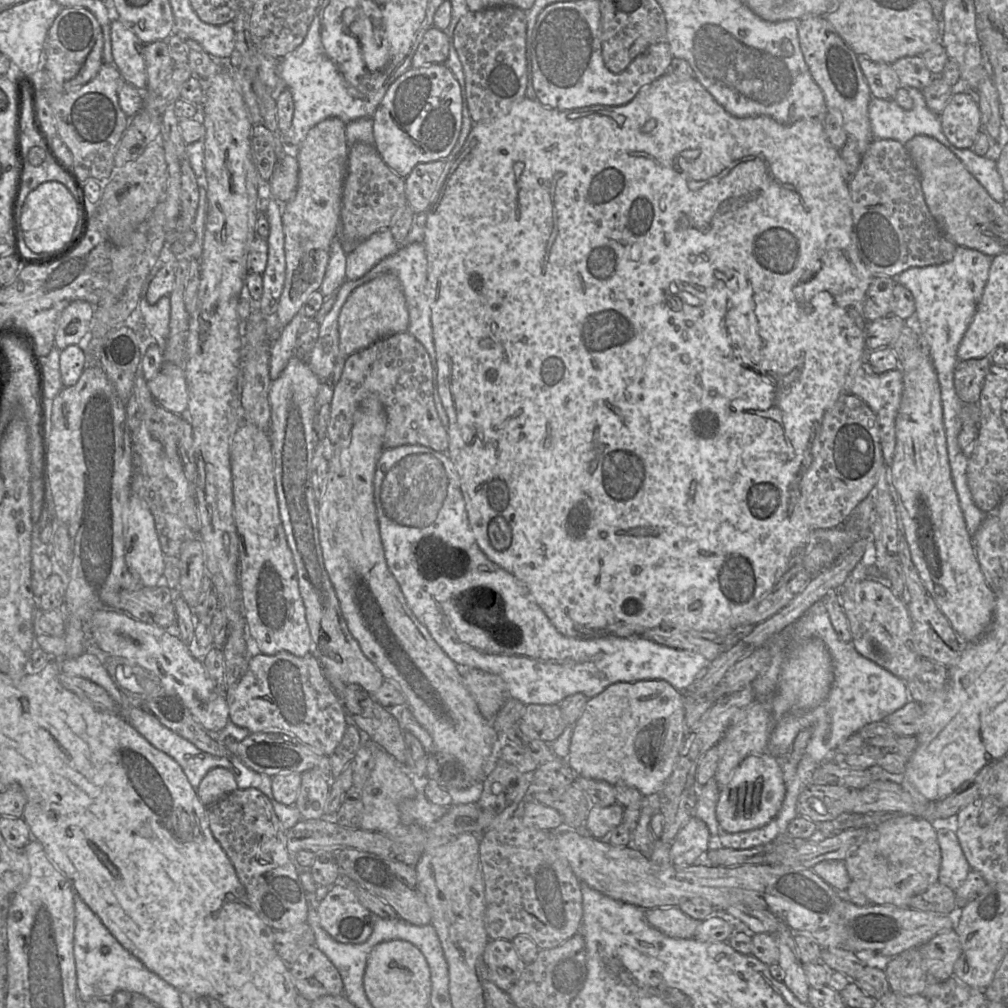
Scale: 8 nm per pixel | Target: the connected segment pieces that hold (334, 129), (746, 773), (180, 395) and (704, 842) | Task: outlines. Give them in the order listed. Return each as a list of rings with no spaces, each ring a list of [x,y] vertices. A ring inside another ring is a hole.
[[[330,117],[312,127],[304,141],[294,149],[294,156],[298,163],[297,189],[292,200],[282,204],[281,212],[284,232],[285,279],[275,314],[282,326],[286,326],[299,312],[308,297],[319,290],[329,262],[331,243],[335,237],[339,237],[341,199],[350,148],[345,132],[346,124],[337,117]]]
[[[767,751],[747,756],[735,769],[729,783],[720,790],[716,818],[721,830],[737,833],[765,826],[778,814],[785,795],[786,785],[777,759]]]
[[[163,361],[155,377],[147,381],[147,386],[159,406],[184,417],[188,407],[188,389],[183,366]]]
[[[692,816],[671,843],[670,857],[673,865],[688,867],[701,861],[712,847],[707,825]]]

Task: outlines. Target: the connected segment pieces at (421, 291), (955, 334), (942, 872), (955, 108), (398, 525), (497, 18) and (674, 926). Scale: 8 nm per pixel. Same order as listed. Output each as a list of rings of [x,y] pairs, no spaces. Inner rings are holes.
[[[411,243],[400,245],[398,251],[376,264],[363,277],[362,284],[373,279],[374,277],[392,272],[395,274],[404,290],[404,303],[406,305],[406,313],[408,314],[407,332],[420,342],[425,348],[432,366],[434,368],[434,384],[435,384],[435,354],[433,350],[433,337],[429,335],[428,322],[430,320],[430,307],[427,299],[426,280],[427,280],[427,259],[423,243]]]
[[[957,246],[953,258],[948,262],[940,265],[911,267],[901,272],[897,277],[892,277],[896,282],[906,287],[914,297],[915,327],[927,345],[927,352],[937,374],[951,476],[967,531],[972,538],[989,513],[984,513],[975,505],[967,483],[966,469],[969,458],[963,454],[958,444],[958,435],[963,426],[961,419],[963,403],[954,388],[954,370],[959,361],[957,358],[959,344],[981,300],[993,257],[975,249]]]
[[[947,828],[936,829],[941,851],[938,882],[955,891],[971,870],[955,832]]]
[[[974,92],[954,93],[940,114],[942,131],[958,149],[971,149],[982,129]]]
[[[401,445],[384,449],[377,460],[373,485],[379,533],[386,562],[398,582],[408,606],[417,619],[427,628],[435,642],[454,663],[460,668],[476,668],[500,676],[507,686],[508,697],[517,699],[524,705],[560,704],[563,699],[575,693],[582,693],[587,698],[592,698],[603,692],[608,686],[617,682],[636,682],[640,680],[664,680],[677,691],[685,692],[699,677],[701,670],[706,667],[708,662],[699,653],[660,645],[641,636],[618,637],[611,635],[597,639],[583,639],[561,633],[536,603],[525,584],[489,560],[477,545],[469,526],[459,480],[447,452],[438,452],[421,445]],[[455,551],[458,551],[460,557],[465,557],[465,561],[453,561]]]
[[[509,5],[495,6],[481,11],[468,11],[454,31],[454,45],[462,63],[466,97],[470,116],[474,123],[499,118],[518,100],[526,97],[526,40],[527,12]]]
[[[658,907],[645,910],[649,925],[674,939],[694,938],[696,929],[701,923],[683,913],[679,907]]]

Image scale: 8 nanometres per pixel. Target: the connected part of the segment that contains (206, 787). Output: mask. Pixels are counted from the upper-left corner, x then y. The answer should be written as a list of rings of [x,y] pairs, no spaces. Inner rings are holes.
[[[216,767],[205,775],[196,792],[200,801],[208,806],[235,790],[238,790],[238,786],[233,773],[226,768]]]

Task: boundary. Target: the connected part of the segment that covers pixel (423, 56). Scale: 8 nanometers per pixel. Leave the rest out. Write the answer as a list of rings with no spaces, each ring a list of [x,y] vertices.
[[[435,27],[429,29],[417,51],[415,52],[411,68],[421,68],[431,64],[445,64],[449,56],[449,40],[444,31]]]

